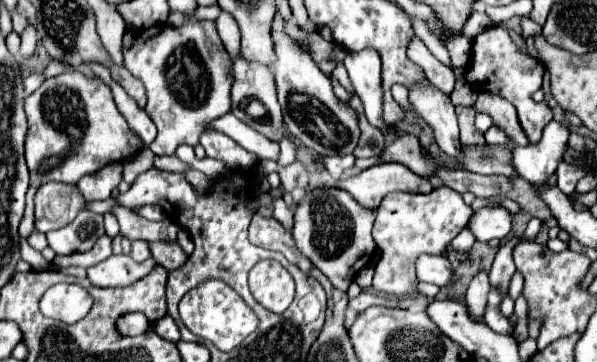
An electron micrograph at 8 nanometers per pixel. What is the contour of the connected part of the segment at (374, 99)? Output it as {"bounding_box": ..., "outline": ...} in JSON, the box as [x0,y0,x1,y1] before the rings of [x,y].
{"bounding_box":[344,51,394,135],"outline":[[[370,51],[360,53],[348,53],[344,59],[344,65],[348,69],[348,75],[352,79],[352,85],[362,99],[366,119],[370,125],[380,129],[384,135],[394,135],[392,127],[384,123],[382,119],[382,75],[380,75],[380,55]]]}

